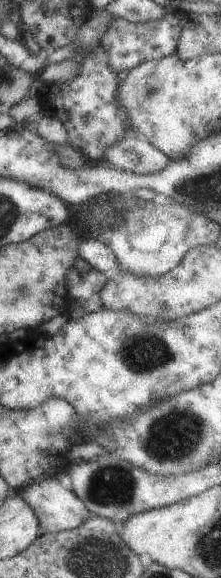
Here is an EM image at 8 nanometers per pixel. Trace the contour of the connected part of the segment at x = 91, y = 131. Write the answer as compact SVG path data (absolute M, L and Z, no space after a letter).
M96 45L81 60L79 73L63 83L43 83L33 99L38 100L46 114L60 120L68 133L68 144L79 149L89 161L104 162L109 148L130 136L131 122L126 109L118 102L117 92L122 74L118 74L109 63L106 51Z

